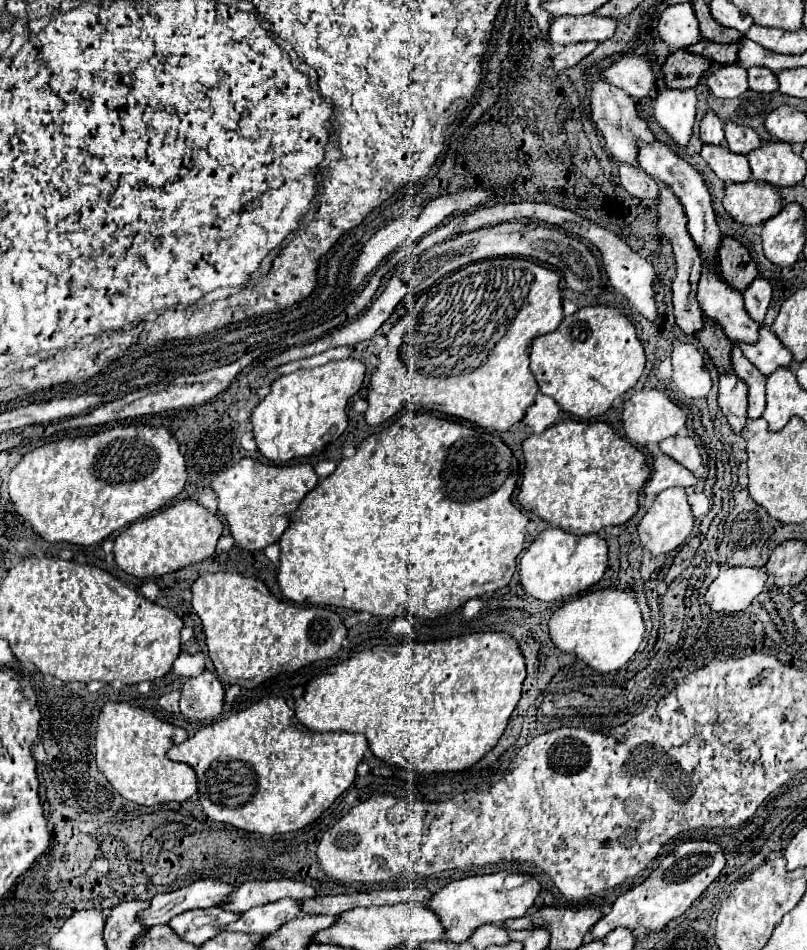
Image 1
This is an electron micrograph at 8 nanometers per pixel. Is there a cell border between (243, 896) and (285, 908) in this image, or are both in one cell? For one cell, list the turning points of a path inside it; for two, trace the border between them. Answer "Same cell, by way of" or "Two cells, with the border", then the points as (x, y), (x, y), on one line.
Two cells, with the border (240, 914), (248, 909), (252, 909), (252, 907), (267, 905), (280, 899), (295, 899), (299, 902)

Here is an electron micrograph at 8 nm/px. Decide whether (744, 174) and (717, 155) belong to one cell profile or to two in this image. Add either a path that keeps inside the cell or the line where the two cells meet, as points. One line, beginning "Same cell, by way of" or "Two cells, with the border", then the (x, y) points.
Same cell, by way of (729, 170)

